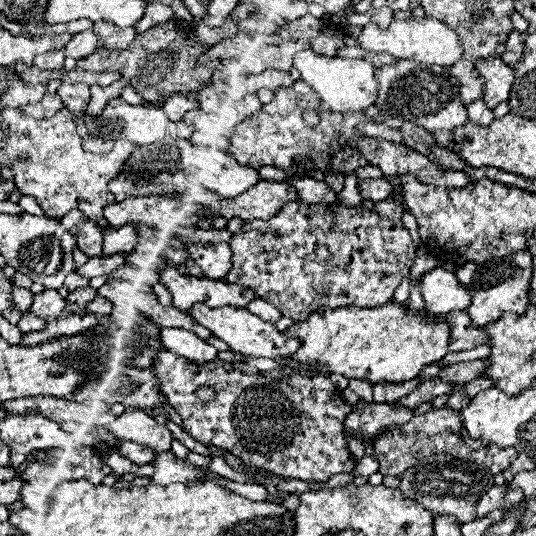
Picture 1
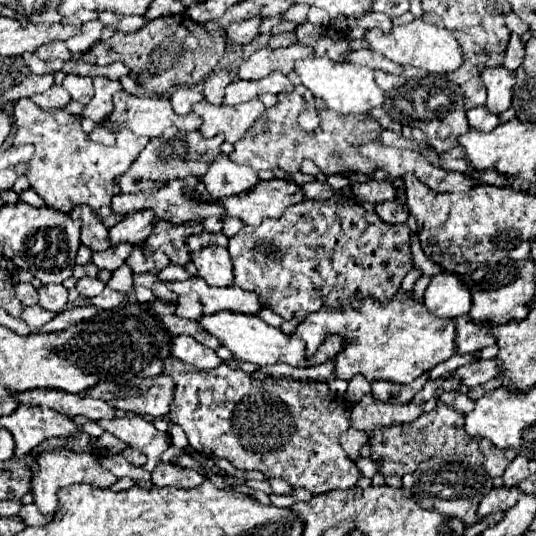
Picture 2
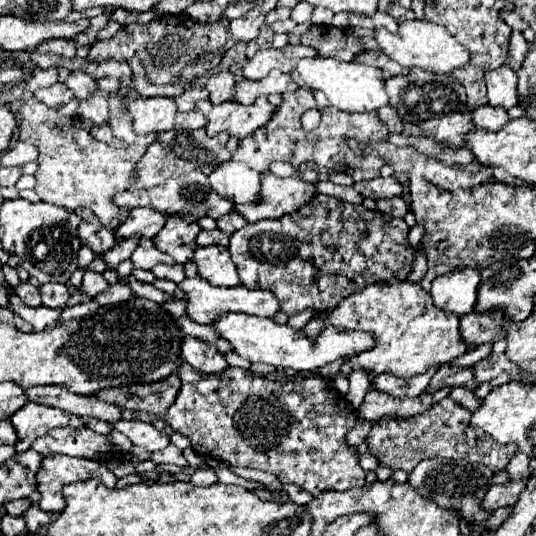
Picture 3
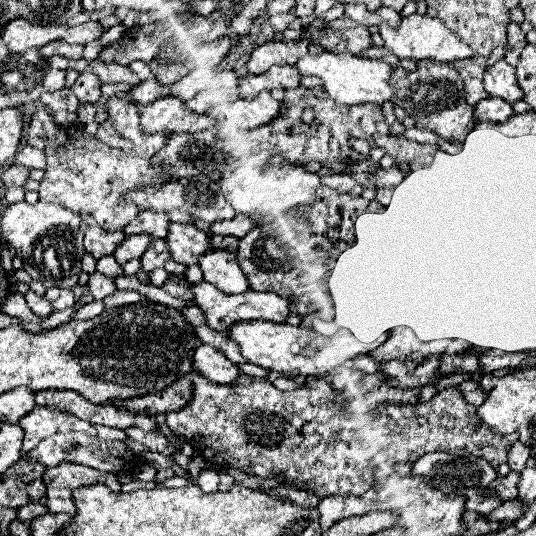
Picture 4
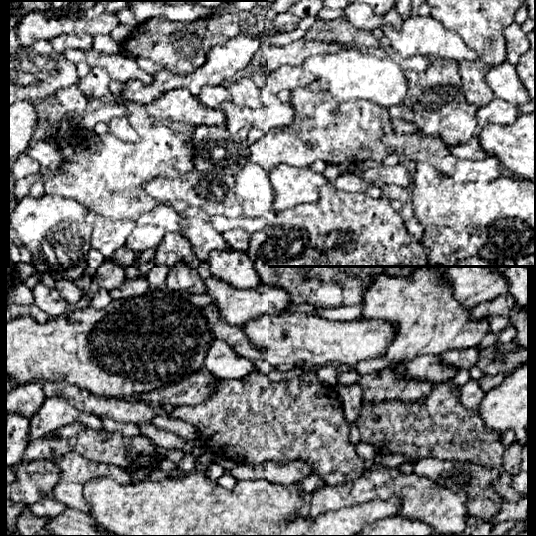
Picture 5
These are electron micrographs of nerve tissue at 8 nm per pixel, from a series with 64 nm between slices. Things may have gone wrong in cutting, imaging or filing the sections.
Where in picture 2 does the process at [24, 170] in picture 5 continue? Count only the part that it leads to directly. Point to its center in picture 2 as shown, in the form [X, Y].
[5, 180]

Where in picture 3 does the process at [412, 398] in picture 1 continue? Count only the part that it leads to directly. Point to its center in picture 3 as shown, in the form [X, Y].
[449, 375]

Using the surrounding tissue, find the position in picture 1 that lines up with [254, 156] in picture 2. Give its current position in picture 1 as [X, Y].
[257, 150]

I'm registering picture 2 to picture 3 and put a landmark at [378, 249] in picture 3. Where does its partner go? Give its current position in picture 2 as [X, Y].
[378, 249]

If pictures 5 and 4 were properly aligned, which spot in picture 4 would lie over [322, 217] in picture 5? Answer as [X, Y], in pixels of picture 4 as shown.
[321, 215]

